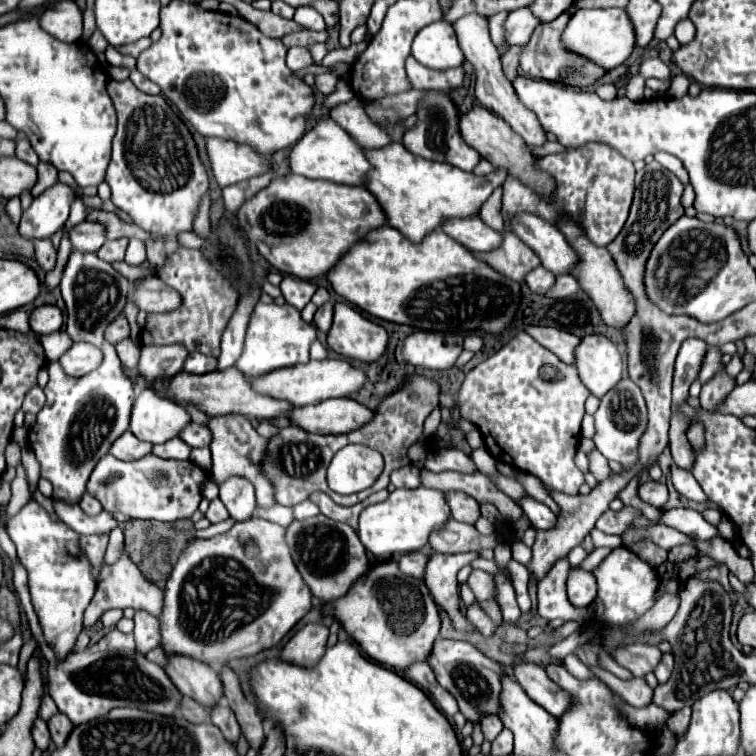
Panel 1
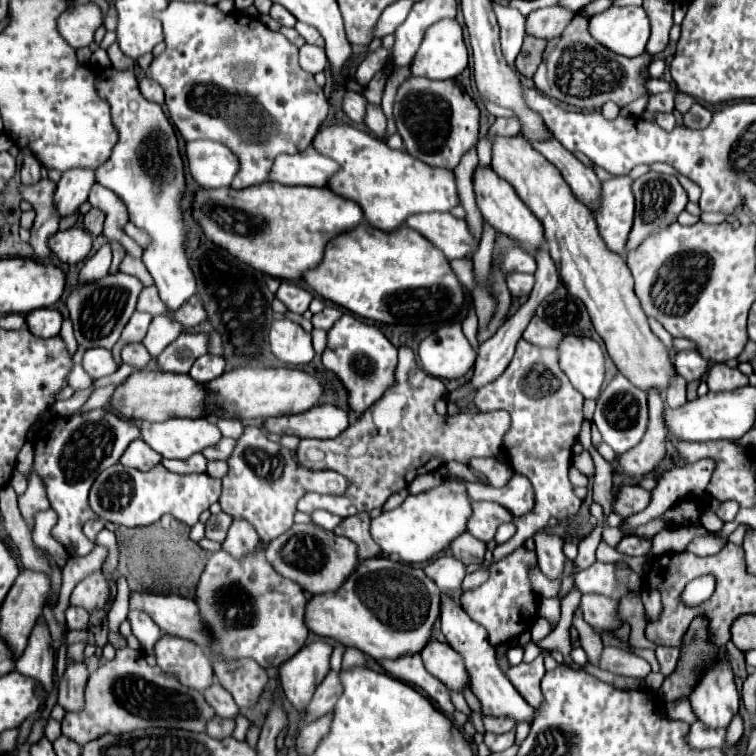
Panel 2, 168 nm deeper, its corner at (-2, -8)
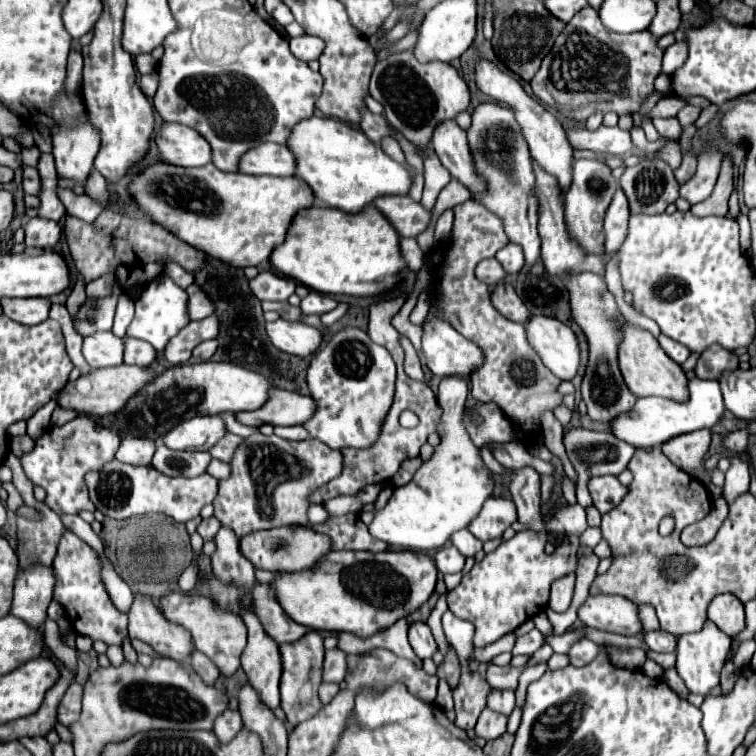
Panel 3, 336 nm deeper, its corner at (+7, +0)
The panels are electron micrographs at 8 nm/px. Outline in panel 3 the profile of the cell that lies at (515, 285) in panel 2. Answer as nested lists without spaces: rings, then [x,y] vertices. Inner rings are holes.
[[[489,258],[489,260],[483,260],[477,266],[477,278],[493,288],[493,286],[497,286],[499,282],[503,282],[507,278],[507,272],[503,270],[503,266],[495,258]]]

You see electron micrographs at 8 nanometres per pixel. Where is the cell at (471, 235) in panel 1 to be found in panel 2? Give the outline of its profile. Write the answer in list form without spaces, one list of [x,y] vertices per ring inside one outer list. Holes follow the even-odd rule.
[[[430,212],[430,216],[410,216],[410,220],[406,220],[406,226],[420,232],[446,258],[464,258],[476,248],[476,240],[468,232],[466,222],[454,218],[448,212]]]

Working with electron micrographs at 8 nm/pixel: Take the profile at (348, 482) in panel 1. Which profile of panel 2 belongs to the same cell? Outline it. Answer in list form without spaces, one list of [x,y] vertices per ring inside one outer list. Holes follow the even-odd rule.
[[[246,428],[242,438],[238,440],[230,460],[230,472],[222,480],[222,496],[220,506],[222,512],[230,514],[232,518],[240,518],[250,522],[260,542],[266,544],[276,536],[284,534],[294,524],[296,504],[306,492],[318,494],[342,494],[348,488],[348,480],[334,470],[308,470],[298,464],[292,450],[268,442],[266,434],[260,428]],[[262,452],[262,456],[260,456]],[[262,462],[262,464],[260,464]]]

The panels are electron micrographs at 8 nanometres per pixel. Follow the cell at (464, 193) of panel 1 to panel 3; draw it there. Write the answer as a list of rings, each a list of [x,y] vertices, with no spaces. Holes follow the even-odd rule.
[[[311,116],[309,120],[303,120],[301,124],[297,124],[297,128],[293,128],[287,146],[297,156],[295,176],[305,180],[313,188],[313,192],[317,196],[317,204],[321,204],[321,206],[331,206],[331,208],[339,208],[343,212],[357,214],[357,212],[365,210],[367,206],[371,206],[379,196],[405,196],[411,190],[413,178],[405,164],[399,164],[393,158],[389,158],[381,150],[381,146],[371,142],[361,130],[357,130],[337,118]]]

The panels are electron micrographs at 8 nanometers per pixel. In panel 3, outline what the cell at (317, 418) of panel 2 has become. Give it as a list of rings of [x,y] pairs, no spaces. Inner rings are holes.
[[[277,388],[269,404],[263,404],[259,410],[237,412],[235,418],[245,426],[255,426],[255,428],[259,428],[261,424],[297,426],[305,424],[315,414],[315,410],[317,406],[311,396],[301,396],[297,392],[287,392]]]

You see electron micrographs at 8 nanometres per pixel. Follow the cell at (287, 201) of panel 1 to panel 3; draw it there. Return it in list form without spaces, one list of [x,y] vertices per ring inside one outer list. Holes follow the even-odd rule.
[[[155,164],[143,170],[139,176],[135,176],[129,188],[135,200],[139,202],[141,210],[145,210],[165,230],[173,232],[193,248],[207,252],[213,258],[225,260],[227,264],[233,264],[237,268],[259,266],[269,262],[271,252],[285,242],[285,236],[293,224],[295,214],[299,210],[311,208],[315,200],[309,184],[305,184],[297,176],[277,178],[277,176],[249,176],[241,172],[235,174],[235,172],[221,172],[213,164],[207,164],[205,168]]]

